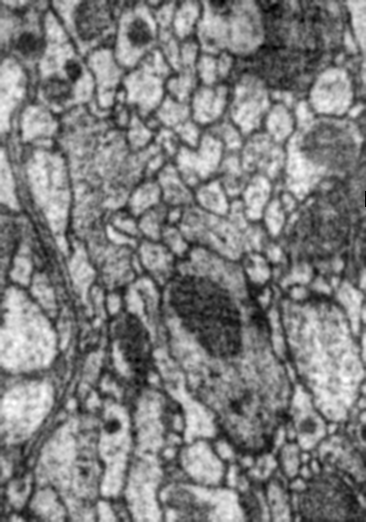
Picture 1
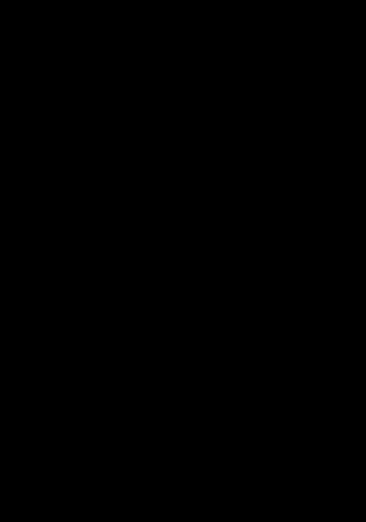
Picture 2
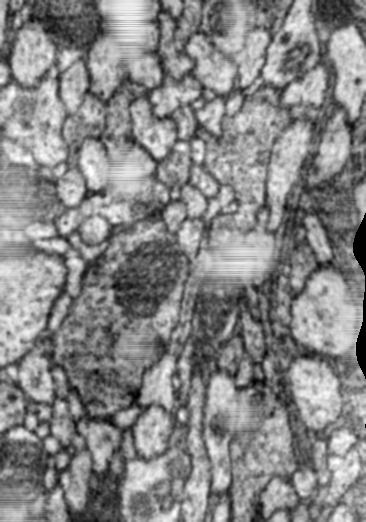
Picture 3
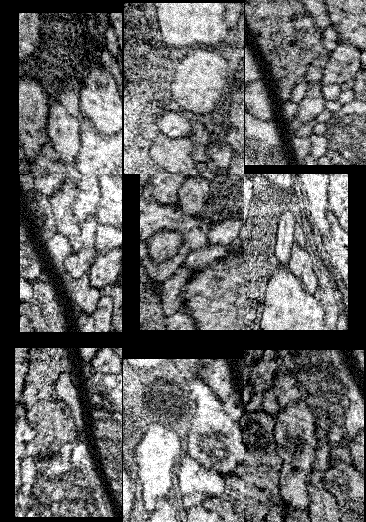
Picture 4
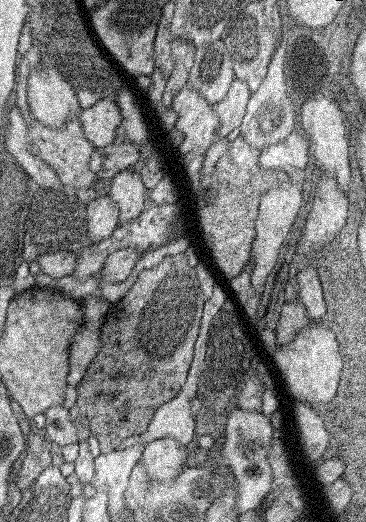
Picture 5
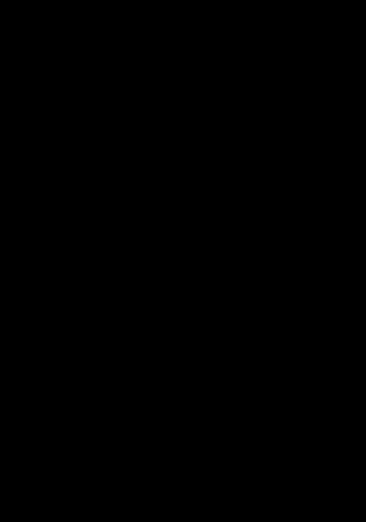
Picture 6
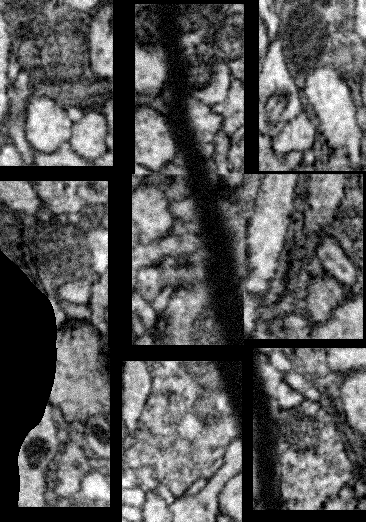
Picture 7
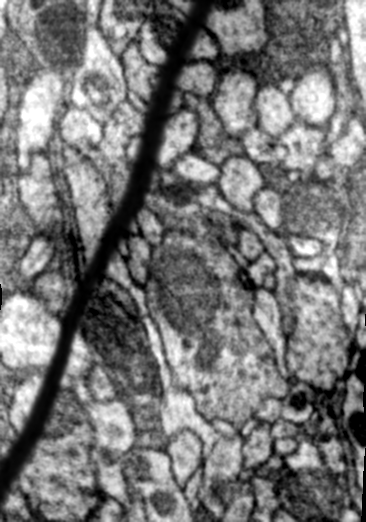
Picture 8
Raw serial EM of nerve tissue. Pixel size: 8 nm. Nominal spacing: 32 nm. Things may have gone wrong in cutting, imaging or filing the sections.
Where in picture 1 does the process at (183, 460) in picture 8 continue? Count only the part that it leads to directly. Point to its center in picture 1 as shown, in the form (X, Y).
(205, 467)

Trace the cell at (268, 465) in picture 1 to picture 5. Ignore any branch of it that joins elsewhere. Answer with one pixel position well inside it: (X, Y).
(114, 470)

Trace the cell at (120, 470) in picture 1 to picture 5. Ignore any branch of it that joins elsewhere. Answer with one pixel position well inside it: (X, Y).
(248, 435)

